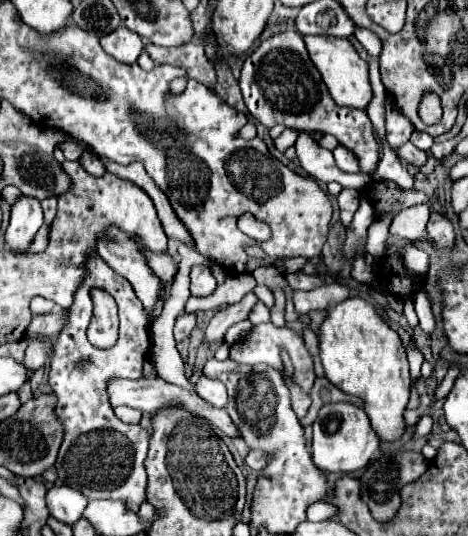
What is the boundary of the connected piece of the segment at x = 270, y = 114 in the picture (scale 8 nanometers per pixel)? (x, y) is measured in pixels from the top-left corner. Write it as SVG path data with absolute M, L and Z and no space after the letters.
M285 31L261 41L259 47L245 59L239 87L243 91L249 113L267 129L283 123L285 127L307 133L329 133L339 145L349 149L361 163L361 173L373 175L379 165L379 143L373 133L371 119L361 109L335 105L319 71L309 59L303 37L295 31Z

